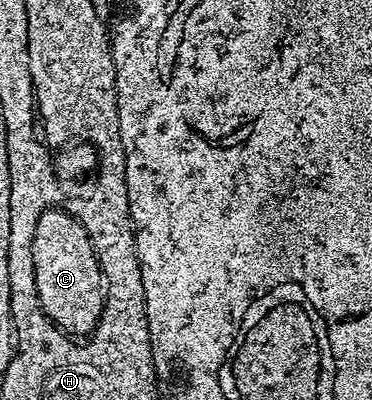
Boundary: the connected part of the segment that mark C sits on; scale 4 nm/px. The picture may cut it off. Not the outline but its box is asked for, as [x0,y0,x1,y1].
[33,207,105,338]

